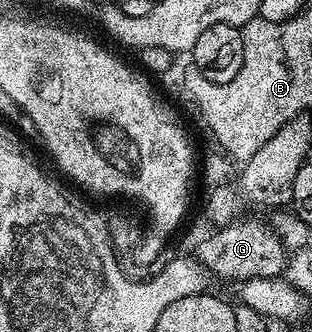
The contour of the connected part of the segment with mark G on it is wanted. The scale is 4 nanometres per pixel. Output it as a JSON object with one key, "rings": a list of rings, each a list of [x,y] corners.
{"rings":[[[235,221],[216,228],[197,247],[195,258],[214,278],[242,283],[248,279],[271,279],[284,274],[286,253],[282,241],[269,226],[259,221]]]}

